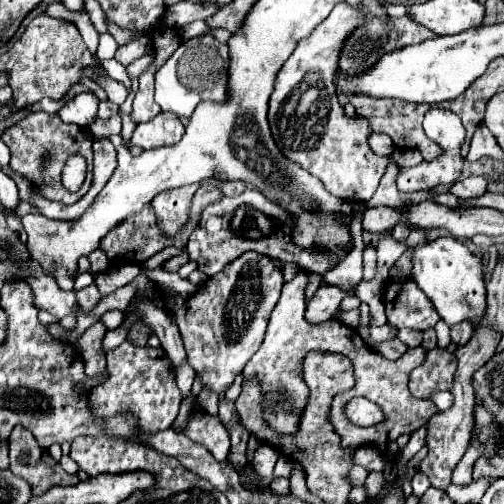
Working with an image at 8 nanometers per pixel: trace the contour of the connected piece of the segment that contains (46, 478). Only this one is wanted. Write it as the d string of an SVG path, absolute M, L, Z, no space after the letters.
M15 426L9 436L9 470L13 474L19 474L21 478L27 478L31 482L35 494L47 492L51 486L67 486L79 482L77 476L67 474L57 460L51 458L51 454L41 448L35 440L35 436L23 428Z

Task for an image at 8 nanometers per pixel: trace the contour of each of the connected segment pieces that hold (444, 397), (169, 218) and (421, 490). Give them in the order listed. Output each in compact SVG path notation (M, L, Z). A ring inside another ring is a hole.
M435 392L435 394L431 396L431 400L433 400L435 406L443 412L443 410L447 410L447 406L453 404L453 394L451 394L451 392Z
M199 184L191 186L181 186L173 190L165 190L163 194L157 194L151 202L157 220L159 220L159 230L165 236L175 236L185 224L187 224L187 214L191 208L191 200L197 192Z
M417 474L413 480L411 480L411 486L413 486L413 494L417 496L417 498L421 498L423 494L425 494L425 490L431 486L429 482L427 482L427 478L425 478L425 474Z

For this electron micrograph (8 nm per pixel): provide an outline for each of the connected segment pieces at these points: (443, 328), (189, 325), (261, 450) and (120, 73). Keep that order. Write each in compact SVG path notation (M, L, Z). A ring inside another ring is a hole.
M440 319L434 329L437 336L437 347L447 348L451 343L450 327L442 319Z
M245 252L231 266L211 276L175 312L187 360L213 392L223 394L263 342L269 316L283 288L283 270L277 262L259 252Z
M266 444L261 445L255 452L254 452L254 467L258 469L258 474L263 476L263 475L268 475L271 476L273 475L273 467L275 466L275 463L277 462L279 455L274 455L278 454L278 452L274 449L271 448Z
M111 58L111 60L101 60L101 66L107 70L107 74L109 74L111 78L127 84L127 86L129 86L129 92L131 92L131 80L129 80L129 76L127 76L127 72L125 72L125 66L121 66L115 58Z

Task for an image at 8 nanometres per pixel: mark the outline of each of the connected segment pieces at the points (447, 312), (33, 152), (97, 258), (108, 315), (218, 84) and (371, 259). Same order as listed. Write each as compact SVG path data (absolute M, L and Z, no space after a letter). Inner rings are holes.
M437 238L421 246L407 248L411 252L413 268L411 276L415 284L427 294L427 298L437 308L439 316L449 324L471 320L473 326L479 324L479 318L485 310L485 284L483 284L483 264L473 256L461 242L455 238Z
M33 112L27 118L13 124L9 130L5 130L1 134L1 140L11 150L11 164L9 164L11 170L25 176L29 182L41 184L45 198L57 200L57 202L63 202L63 204L75 204L89 190L91 170L93 170L93 150L91 150L91 140L85 138L83 128L79 128L76 124L62 122L57 114ZM45 154L49 154L49 162L45 164L45 168L41 168L41 160L43 160ZM75 154L81 154L87 160L87 178L85 178L83 186L77 190L77 194L71 194L61 184L61 170L63 170L67 158L75 156Z
M97 248L95 252L91 252L87 258L89 258L89 262L91 262L89 272L93 272L93 274L99 274L99 272L103 272L103 270L109 268L109 258L107 258L107 254L105 254L103 250L99 252L99 248Z
M109 310L109 312L105 312L101 316L101 322L105 324L107 330L111 330L111 328L119 328L121 322L123 322L123 318L125 318L125 314L121 310Z
M211 34L199 38L183 42L155 74L155 102L165 112L173 112L179 118L189 118L203 100L211 100L217 104L223 104L227 100L229 48L227 44L215 40ZM199 38L207 38L207 44Z
M367 246L363 252L363 278L371 280L377 274L377 250Z

